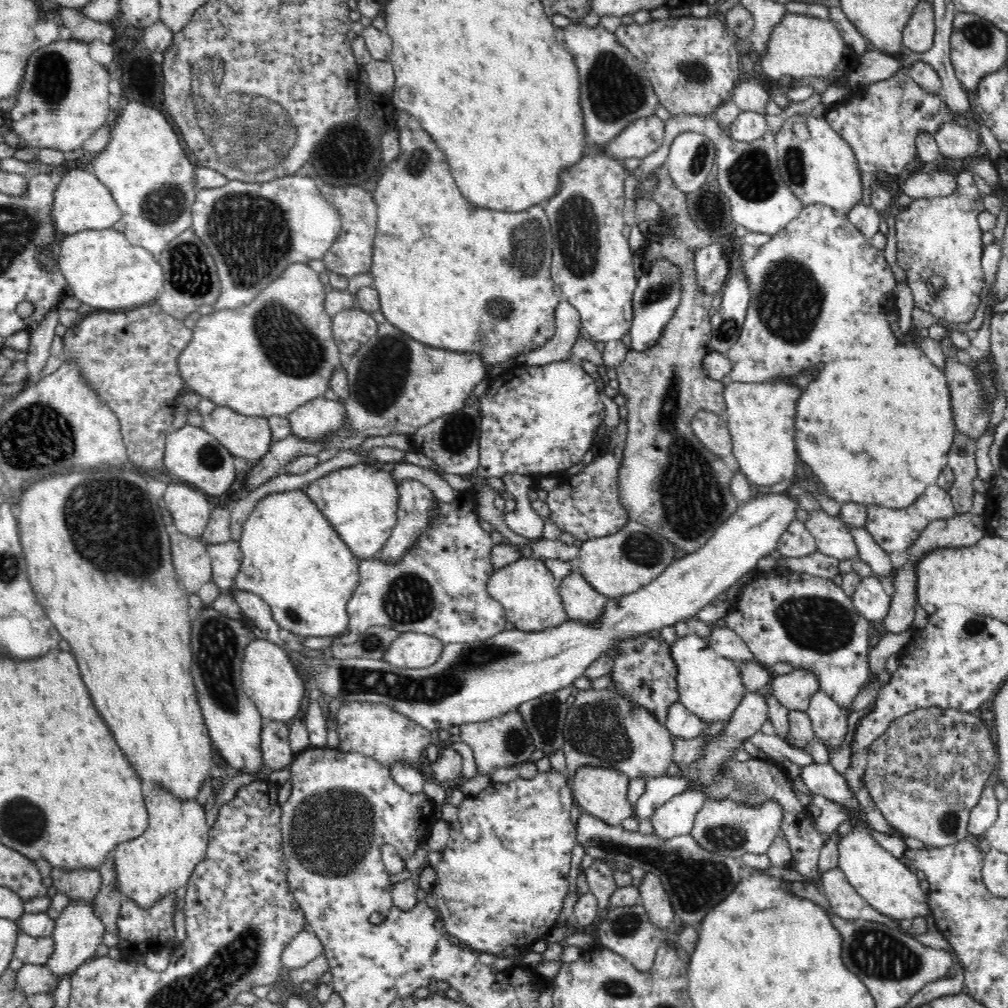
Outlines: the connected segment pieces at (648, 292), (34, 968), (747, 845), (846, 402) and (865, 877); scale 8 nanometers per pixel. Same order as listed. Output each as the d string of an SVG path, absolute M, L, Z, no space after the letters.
M656 259L637 280L633 294L633 319L629 330L632 350L644 351L658 344L664 326L674 316L674 310L678 308L682 298L682 291L680 291L682 287L678 281L680 274L682 271L672 261Z
M24 964L16 973L17 989L24 997L30 997L31 994L52 993L57 987L58 980L47 964Z
M709 797L706 798L694 818L690 832L692 838L702 848L732 858L740 858L744 854L767 854L768 846L781 833L782 807L768 800L758 806L750 805L750 801L740 801L739 804L733 798L723 801L712 801Z
M914 344L896 346L874 380L860 378L852 382L852 364L852 360L826 364L820 376L802 390L794 433L798 460L809 468L809 473L816 474L827 497L840 505L855 502L865 507L877 504L894 510L906 508L916 502L926 486L937 484L940 472L948 466L944 454L950 452L954 442L954 418L946 375Z
M854 825L851 833L836 835L836 840L840 871L874 910L894 921L912 920L918 916L926 919L930 913L928 897L922 892L919 882L921 876L918 873L880 847L864 827Z

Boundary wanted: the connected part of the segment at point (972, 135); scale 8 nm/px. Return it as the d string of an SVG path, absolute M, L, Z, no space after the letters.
M955 123L940 125L933 135L934 141L938 143L941 158L970 158L978 150L978 146L982 144L974 129L958 126Z

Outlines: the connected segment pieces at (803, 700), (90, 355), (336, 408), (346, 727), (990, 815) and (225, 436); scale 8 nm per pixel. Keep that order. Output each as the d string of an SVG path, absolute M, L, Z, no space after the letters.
M794 669L790 674L772 675L768 685L771 694L788 710L806 711L810 696L820 689L818 677L806 669Z
M156 302L126 311L95 310L84 315L74 327L67 327L63 336L63 354L73 358L81 370L82 378L92 391L108 406L118 418L122 438L127 449L129 464L146 470L164 468L165 442L174 431L174 410L176 398L188 391L180 377L178 356L190 342L192 330L181 320L170 316Z
M319 397L299 406L288 418L291 434L311 442L324 442L330 432L338 431L345 424L347 413L341 402Z
M352 699L342 700L342 704L336 714L339 750L365 754L385 767L409 764L424 771L428 761L422 752L432 742L429 730L385 704L354 702Z
M986 786L978 802L968 814L968 831L973 837L980 837L998 818L998 798L992 786Z
M224 406L203 416L202 428L233 455L249 464L260 461L270 449L272 433L268 419L238 414Z

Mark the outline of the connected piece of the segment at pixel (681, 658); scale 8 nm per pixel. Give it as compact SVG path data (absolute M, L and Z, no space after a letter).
M693 631L670 644L670 657L678 668L676 681L678 681L679 702L708 725L720 722L726 726L747 691L740 678L738 664L721 657L706 639Z

